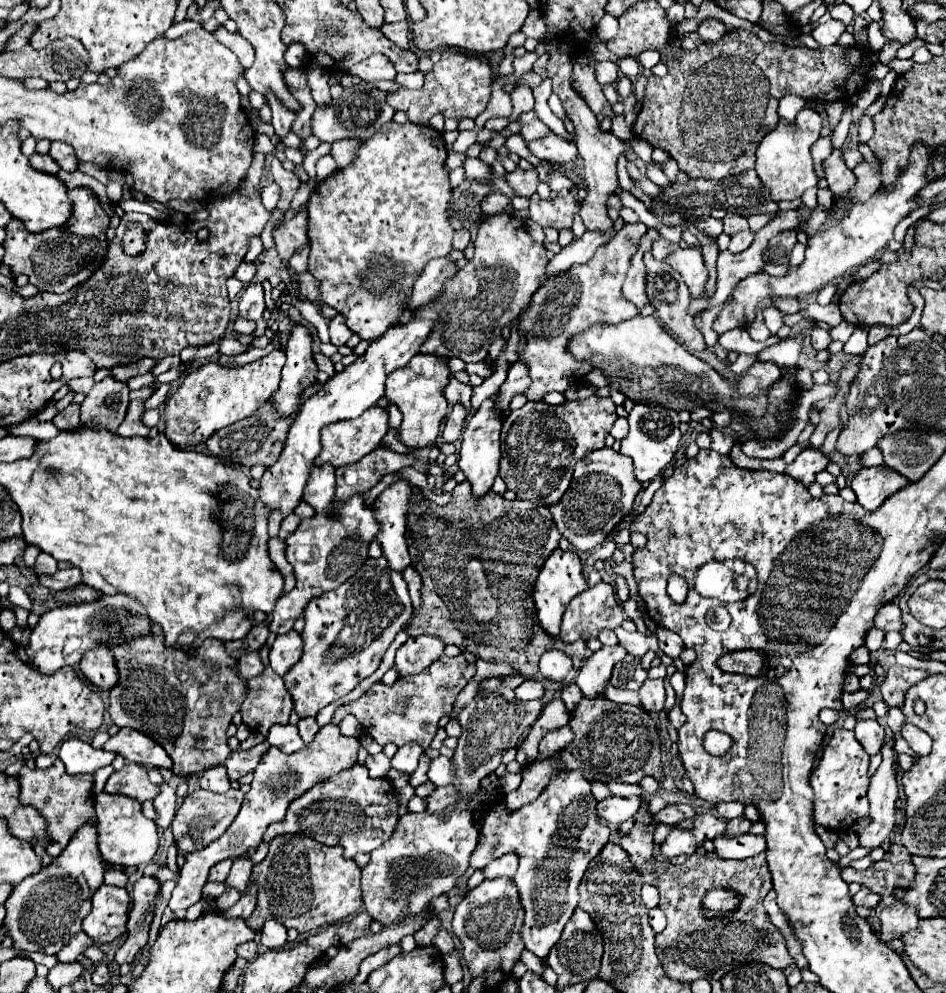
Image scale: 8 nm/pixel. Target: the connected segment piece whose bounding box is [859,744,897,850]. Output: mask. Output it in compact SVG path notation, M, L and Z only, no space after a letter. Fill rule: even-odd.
M883 744L881 748L883 762L877 772L871 776L869 784L869 804L871 804L871 822L859 832L859 842L867 850L879 848L889 840L891 832L897 824L897 782L895 782L895 758L891 752L891 744Z

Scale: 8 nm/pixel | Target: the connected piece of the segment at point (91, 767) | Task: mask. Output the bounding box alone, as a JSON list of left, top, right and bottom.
[59,738,115,774]

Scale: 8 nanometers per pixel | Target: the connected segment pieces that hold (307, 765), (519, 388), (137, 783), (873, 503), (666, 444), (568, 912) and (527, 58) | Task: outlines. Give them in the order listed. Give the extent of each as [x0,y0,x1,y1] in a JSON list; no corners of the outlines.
[[169,724,361,910],[495,362,529,414],[105,762,159,802],[851,466,909,512],[621,404,681,484],[471,772,611,958],[513,52,539,78]]

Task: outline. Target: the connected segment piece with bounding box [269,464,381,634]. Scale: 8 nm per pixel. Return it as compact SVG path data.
M325 464L325 466L315 466L311 472L311 478L303 490L303 500L309 502L313 508L325 508L323 512L315 512L315 516L301 520L299 528L287 536L285 542L285 556L289 560L289 564L293 566L295 572L295 588L287 594L283 594L277 604L275 610L271 614L271 622L269 622L269 630L273 634L285 634L293 628L295 620L299 616L303 616L305 606L309 604L311 598L321 596L323 592L335 590L337 586L341 586L345 580L349 580L359 566L365 562L365 558L369 558L369 544L371 540L377 538L381 526L377 526L377 518L375 518L375 510L373 504L365 506L365 498L363 494L353 494L347 502L343 502L339 506L337 512L337 504L333 502L335 498L335 468Z

